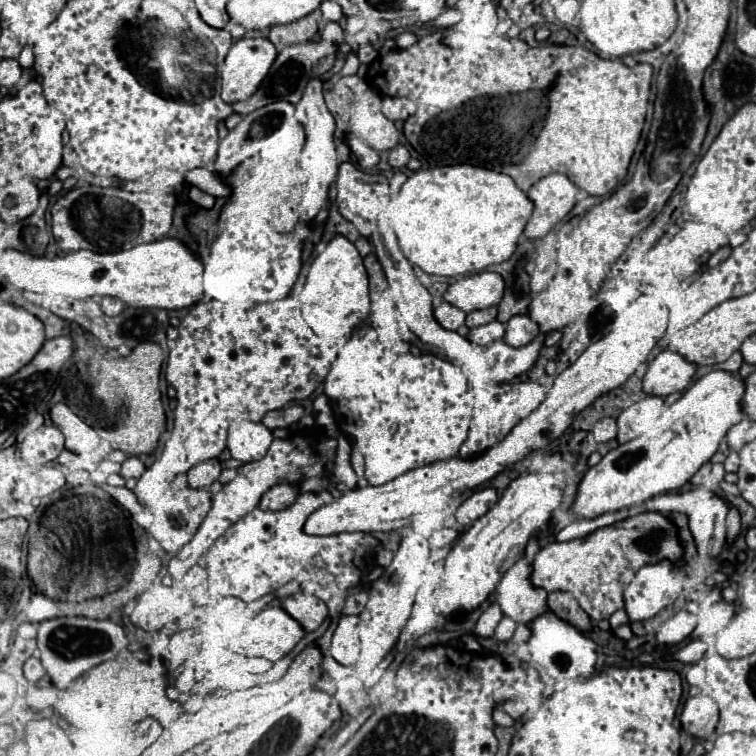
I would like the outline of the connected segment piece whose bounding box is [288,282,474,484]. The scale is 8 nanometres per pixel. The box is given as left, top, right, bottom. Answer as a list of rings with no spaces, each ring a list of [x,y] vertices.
[[[295,282],[288,296],[294,296],[302,304],[300,308],[302,318],[312,328],[312,332],[320,338],[332,340],[338,346],[336,360],[334,364],[333,362],[330,364],[328,376],[324,376],[324,379],[326,377],[324,394],[330,398],[338,426],[342,426],[342,432],[346,434],[346,438],[364,456],[364,464],[366,464],[364,476],[368,484],[386,484],[408,470],[454,458],[458,454],[458,448],[468,436],[472,402],[474,402],[474,394],[462,370],[456,364],[434,354],[422,354],[422,356],[396,354],[380,344],[376,331],[370,326],[361,326],[362,328],[353,331],[348,338],[332,338],[326,332],[326,308],[306,306],[306,300],[300,300],[302,290],[304,290],[303,285],[300,286]]]

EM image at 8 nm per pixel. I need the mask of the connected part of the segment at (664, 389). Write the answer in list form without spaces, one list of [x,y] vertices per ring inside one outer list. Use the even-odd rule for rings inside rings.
[[[660,352],[650,364],[642,378],[642,390],[646,394],[668,396],[672,392],[682,392],[696,372],[696,364],[690,364],[684,356],[676,352]]]

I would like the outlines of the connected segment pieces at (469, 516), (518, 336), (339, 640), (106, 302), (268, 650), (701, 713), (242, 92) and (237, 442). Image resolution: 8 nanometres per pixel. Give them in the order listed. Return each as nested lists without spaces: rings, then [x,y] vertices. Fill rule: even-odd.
[[[492,486],[476,490],[470,498],[466,498],[460,504],[460,508],[456,510],[456,520],[462,526],[468,526],[474,520],[478,520],[482,514],[486,514],[490,510],[490,506],[496,504],[496,500],[498,500],[498,494],[496,494],[496,490]]]
[[[518,314],[518,316],[514,316],[514,318],[506,324],[504,342],[510,344],[510,346],[514,346],[514,348],[520,348],[520,346],[526,346],[528,342],[532,342],[538,334],[540,334],[538,324],[532,322],[530,316]]]
[[[360,615],[340,618],[334,638],[332,638],[332,646],[330,646],[330,656],[338,664],[350,666],[358,660],[358,654],[360,654],[358,633],[360,633]]]
[[[104,296],[104,298],[100,298],[100,308],[106,316],[118,316],[118,312],[124,310],[124,302],[118,300],[118,298]]]
[[[280,606],[262,610],[246,630],[246,656],[262,656],[276,662],[288,656],[302,640],[304,628]]]
[[[690,696],[684,702],[682,714],[680,714],[680,722],[682,722],[682,730],[688,732],[690,736],[704,740],[710,738],[716,730],[718,724],[718,706],[712,698],[708,696]]]
[[[240,38],[232,44],[222,70],[222,100],[232,104],[250,98],[268,74],[276,48],[266,38]]]
[[[244,420],[230,428],[228,450],[234,460],[248,464],[266,456],[272,440],[274,440],[272,432],[262,422],[254,424]]]

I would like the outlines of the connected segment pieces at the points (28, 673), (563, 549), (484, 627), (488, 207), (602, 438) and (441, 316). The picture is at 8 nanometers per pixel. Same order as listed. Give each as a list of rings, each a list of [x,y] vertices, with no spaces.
[[[28,658],[26,660],[26,664],[24,664],[24,676],[26,676],[26,680],[38,682],[44,674],[46,672],[44,672],[44,668],[42,668],[42,664],[40,664],[38,658]]]
[[[644,512],[616,522],[616,526],[600,528],[582,540],[552,542],[542,546],[534,558],[530,582],[534,588],[544,588],[546,592],[562,590],[572,594],[580,602],[582,610],[594,622],[600,622],[624,606],[622,592],[626,588],[626,576],[634,578],[638,568],[664,558],[678,564],[680,556],[682,550],[676,526],[658,512]]]
[[[492,604],[482,616],[480,616],[480,620],[478,620],[478,624],[476,624],[476,636],[480,636],[480,638],[490,638],[492,634],[494,634],[494,630],[496,630],[496,626],[498,626],[498,622],[502,620],[502,610],[498,608],[498,604]]]
[[[470,164],[432,166],[421,168],[410,176],[406,175],[406,182],[394,200],[392,220],[398,246],[410,264],[420,266],[426,274],[462,276],[480,272],[492,264],[506,262],[516,250],[518,236],[524,232],[532,208],[534,206],[530,204],[528,196],[506,174]]]
[[[602,418],[596,422],[594,430],[594,440],[596,442],[608,442],[612,438],[616,438],[616,420],[614,418]]]
[[[446,302],[434,310],[434,316],[440,322],[440,326],[446,330],[456,330],[466,320],[466,312],[462,312],[460,308],[454,308],[452,304],[446,304]]]

